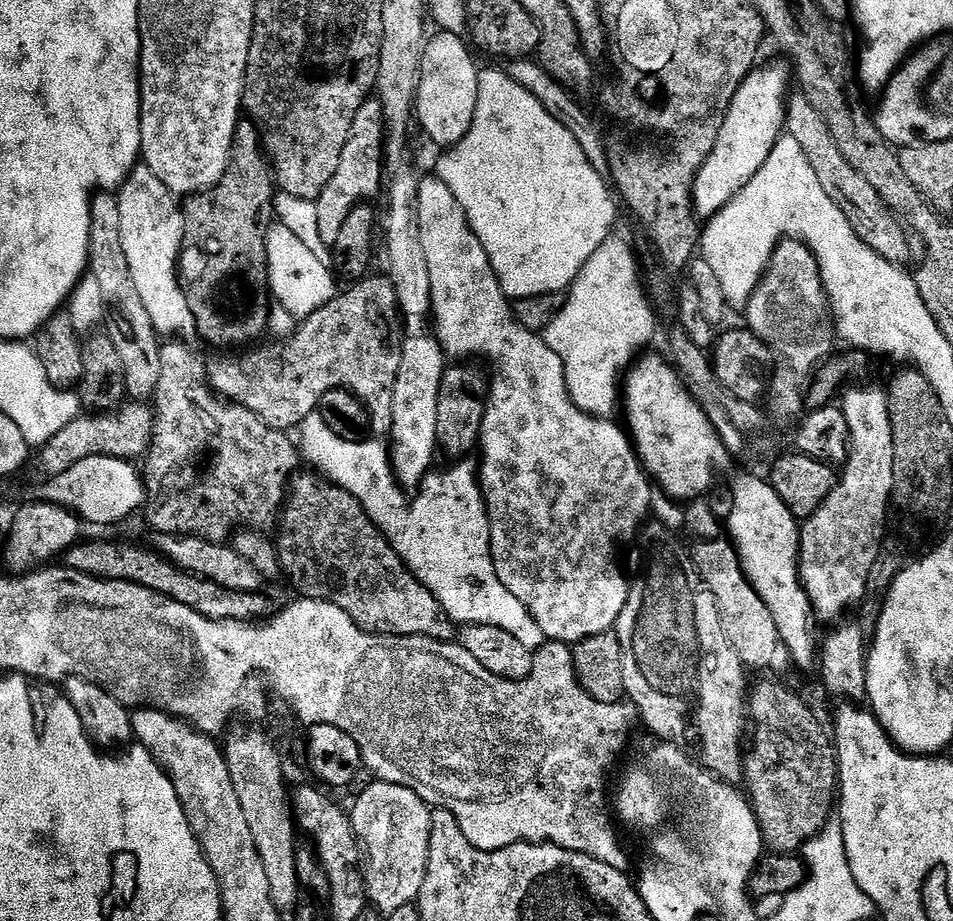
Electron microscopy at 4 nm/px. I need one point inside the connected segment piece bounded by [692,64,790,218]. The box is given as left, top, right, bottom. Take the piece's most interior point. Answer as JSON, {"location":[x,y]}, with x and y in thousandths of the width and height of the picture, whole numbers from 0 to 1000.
{"location":[792,132]}

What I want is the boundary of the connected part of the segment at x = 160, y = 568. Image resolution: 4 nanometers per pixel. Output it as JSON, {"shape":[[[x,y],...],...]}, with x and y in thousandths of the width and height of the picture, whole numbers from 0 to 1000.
{"shape":[[[81,588],[66,600],[66,616],[99,625],[102,630],[130,630],[133,634],[155,638],[183,654],[191,654],[191,658],[199,658],[199,662],[208,662],[212,671],[273,675],[282,668],[281,651],[276,647],[276,642],[241,641],[227,630],[205,624],[182,611],[179,607],[171,608],[166,600],[158,599],[155,595],[146,595],[143,591],[88,590]]]}

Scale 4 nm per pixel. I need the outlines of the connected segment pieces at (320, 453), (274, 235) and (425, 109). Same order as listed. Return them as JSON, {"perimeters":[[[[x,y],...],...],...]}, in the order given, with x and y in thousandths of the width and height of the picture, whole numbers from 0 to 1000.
{"perimeters":[[[[331,447],[322,452],[315,460],[313,466],[313,488],[316,495],[316,498],[324,504],[331,511],[334,511],[337,516],[340,516],[344,521],[349,526],[353,526],[369,539],[371,539],[378,548],[382,552],[387,562],[391,566],[392,570],[400,577],[401,581],[404,582],[406,587],[409,591],[409,594],[417,599],[417,602],[424,608],[424,611],[427,612],[428,619],[433,622],[441,630],[442,634],[445,634],[446,637],[450,640],[458,647],[458,653],[462,655],[462,659],[465,663],[465,667],[468,668],[471,673],[477,675],[480,679],[486,680],[490,678],[509,678],[510,680],[525,681],[529,685],[533,685],[535,688],[541,691],[544,697],[548,701],[557,705],[566,706],[571,702],[573,698],[573,692],[571,685],[565,680],[565,675],[555,664],[553,658],[548,655],[540,646],[533,640],[533,637],[525,631],[524,623],[520,622],[520,610],[517,603],[517,591],[516,591],[516,564],[512,561],[512,549],[508,541],[508,532],[504,529],[502,521],[502,508],[498,503],[496,504],[487,504],[491,502],[478,502],[475,508],[470,508],[467,512],[454,511],[452,515],[444,519],[444,524],[441,527],[439,533],[431,541],[432,548],[427,552],[424,548],[425,535],[422,533],[421,529],[417,526],[417,522],[412,518],[410,512],[410,494],[408,485],[396,477],[388,476],[380,481],[367,480],[366,478],[360,477],[359,474],[350,471],[346,467],[343,459],[341,459],[339,452],[336,448]]],[[[288,241],[280,250],[278,269],[281,282],[282,314],[286,325],[312,345],[318,345],[345,330],[355,312],[337,280],[302,245]]],[[[459,34],[459,39],[445,52],[445,62],[441,65],[441,83],[439,78],[439,97],[435,99],[435,107],[440,111],[435,114],[435,123],[441,128],[446,143],[449,145],[450,153],[454,157],[463,156],[463,162],[469,163],[481,157],[490,148],[493,137],[496,136],[501,119],[502,109],[502,85],[504,84],[503,73],[491,54],[492,49],[484,38]]]]}

